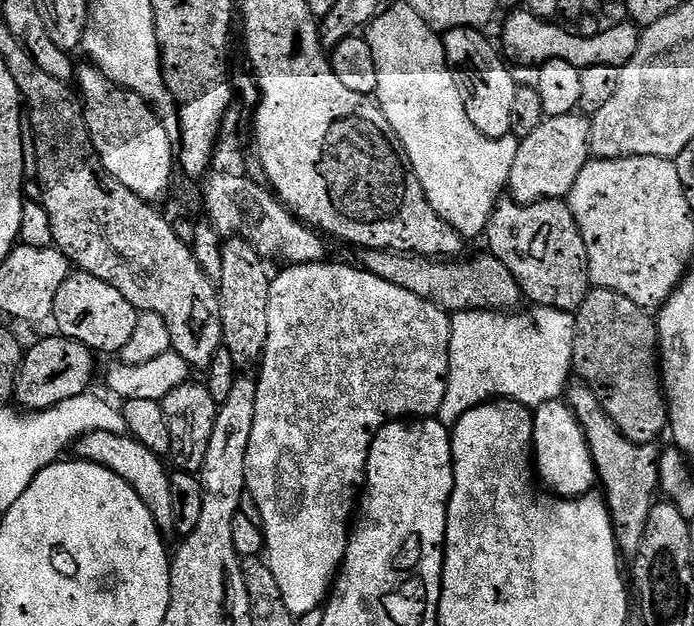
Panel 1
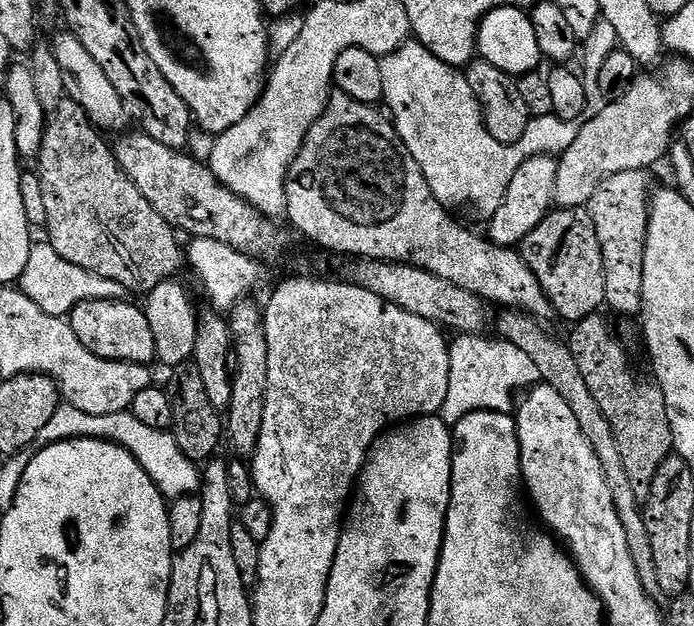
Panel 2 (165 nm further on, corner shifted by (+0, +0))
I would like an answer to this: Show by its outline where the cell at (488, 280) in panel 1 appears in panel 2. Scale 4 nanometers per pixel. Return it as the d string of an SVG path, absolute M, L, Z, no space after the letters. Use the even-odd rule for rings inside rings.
M504 310L501 316L494 320L494 328L498 331L499 339L509 340L522 350L538 366L541 381L550 385L566 402L570 402L570 410L574 410L574 418L578 418L578 427L586 434L586 442L594 450L598 462L602 462L602 474L606 474L606 486L610 490L610 498L614 498L614 510L618 510L618 519L622 522L622 530L626 530L626 542L630 546L630 554L634 558L634 566L638 566L638 574L642 578L642 586L648 593L660 592L658 574L654 574L654 550L650 546L650 530L646 530L644 509L641 493L630 482L626 474L626 465L622 463L622 453L618 450L618 442L614 438L614 430L610 422L606 422L606 414L602 414L602 406L594 399L594 394L586 387L578 365L574 363L574 354L570 354L567 343L547 332L545 325L534 316L519 310Z

